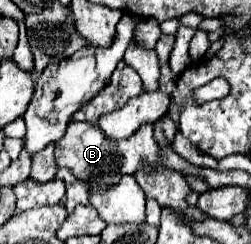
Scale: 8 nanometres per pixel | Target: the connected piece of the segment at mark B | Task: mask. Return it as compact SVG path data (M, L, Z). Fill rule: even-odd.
M71 121L63 139L59 139L59 143L55 143L55 163L57 163L57 167L71 169L71 173L77 179L87 183L89 191L93 191L95 185L99 189L117 185L123 175L127 175L127 173L133 175L139 169L139 163L143 163L143 159L147 159L149 163L159 163L157 153L159 151L157 151L157 143L153 139L153 125L151 123L143 125L133 137L129 137L125 141L111 141L95 125Z

